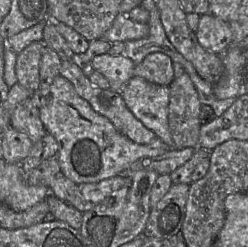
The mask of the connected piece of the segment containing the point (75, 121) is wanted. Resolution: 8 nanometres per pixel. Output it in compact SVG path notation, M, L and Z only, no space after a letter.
M62 75L54 78L45 104L39 107L39 115L45 130L58 142L61 173L76 184L95 183L117 176L141 158L162 155L170 150L158 137L149 144L137 144L122 135L106 117L95 112Z

